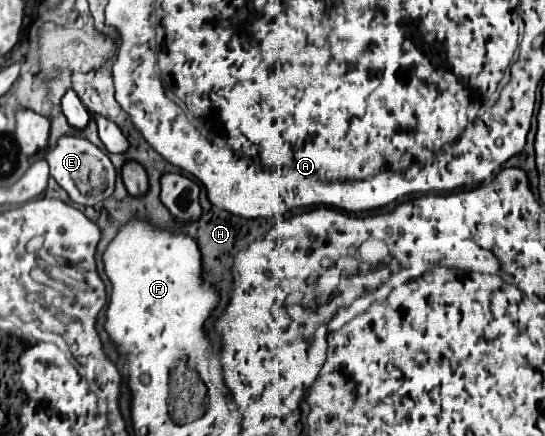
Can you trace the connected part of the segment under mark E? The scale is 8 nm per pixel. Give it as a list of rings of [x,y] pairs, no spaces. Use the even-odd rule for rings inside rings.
[[[76,135],[58,137],[56,145],[44,151],[44,159],[50,165],[50,175],[78,205],[96,205],[114,193],[114,179],[116,179],[114,165],[110,163],[104,151],[100,151],[84,137],[76,137]]]

